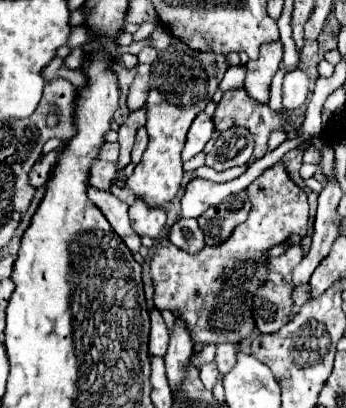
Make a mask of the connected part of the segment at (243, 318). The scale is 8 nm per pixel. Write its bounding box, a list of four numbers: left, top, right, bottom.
[151,162,309,344]

